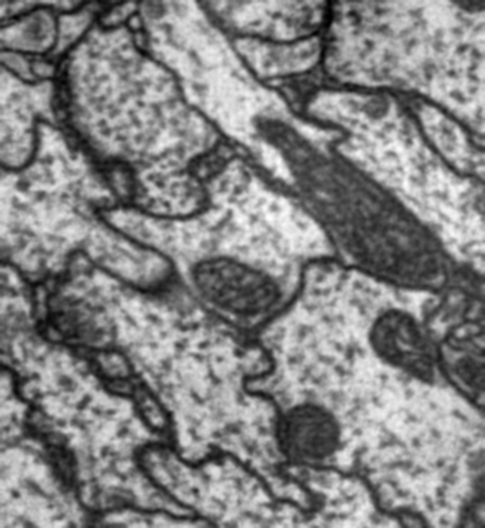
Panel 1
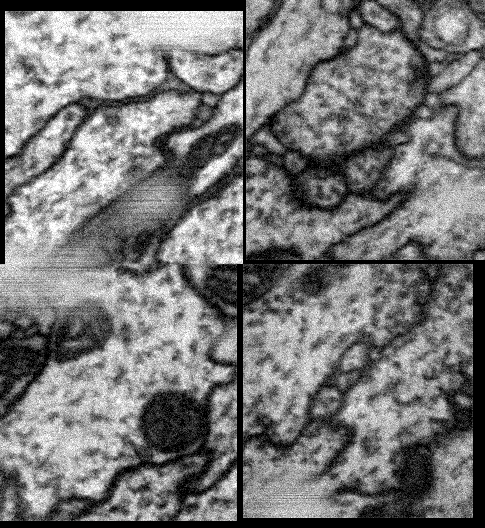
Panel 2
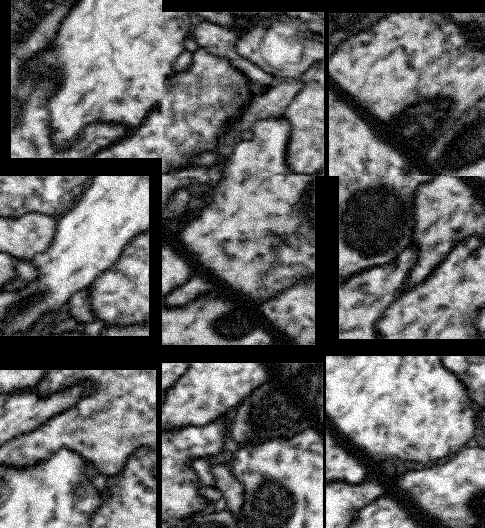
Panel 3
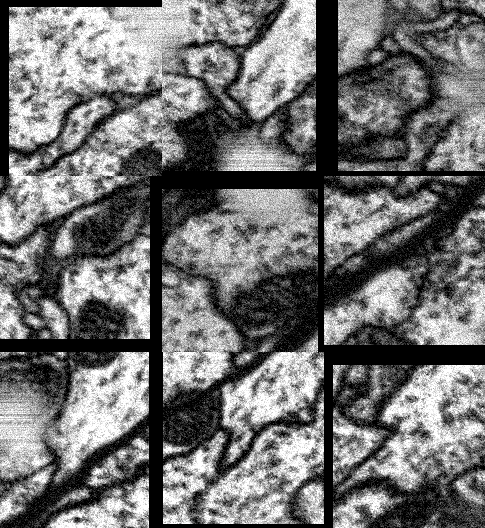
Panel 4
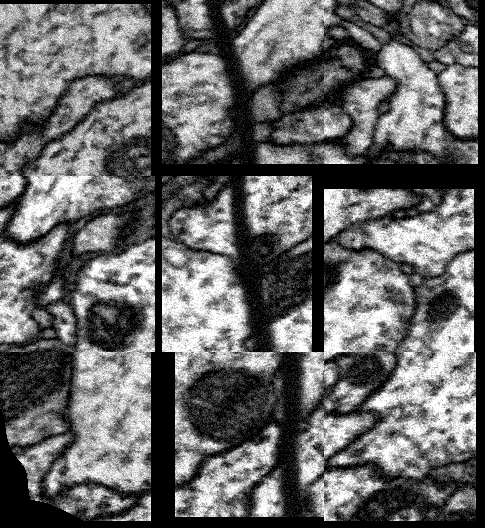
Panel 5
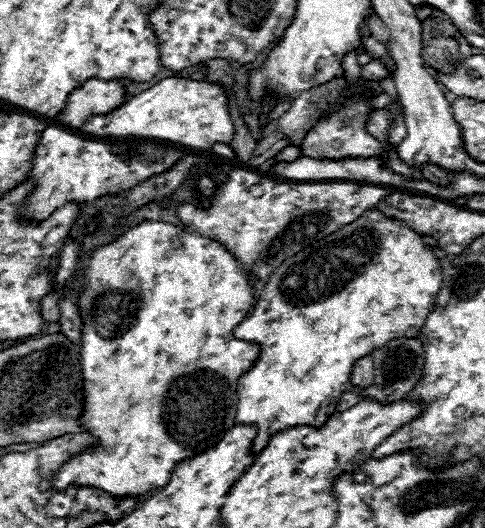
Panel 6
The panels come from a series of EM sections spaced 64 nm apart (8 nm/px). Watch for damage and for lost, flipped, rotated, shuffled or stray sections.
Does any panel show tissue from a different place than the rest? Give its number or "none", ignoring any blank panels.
none

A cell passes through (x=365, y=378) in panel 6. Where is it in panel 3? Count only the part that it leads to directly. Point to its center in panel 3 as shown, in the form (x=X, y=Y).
(x=176, y=207)

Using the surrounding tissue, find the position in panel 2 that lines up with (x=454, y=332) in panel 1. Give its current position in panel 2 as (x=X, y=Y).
(x=24, y=324)

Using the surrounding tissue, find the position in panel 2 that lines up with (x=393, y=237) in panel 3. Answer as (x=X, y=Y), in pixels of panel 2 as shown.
(x=195, y=433)

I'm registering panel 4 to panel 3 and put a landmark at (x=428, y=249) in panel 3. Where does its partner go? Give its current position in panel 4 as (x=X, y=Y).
(x=230, y=440)

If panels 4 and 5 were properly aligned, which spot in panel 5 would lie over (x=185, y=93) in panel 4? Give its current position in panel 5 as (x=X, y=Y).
(x=210, y=77)

